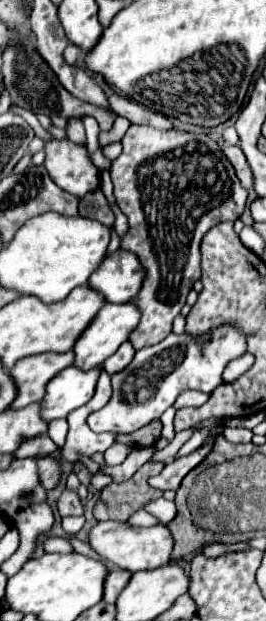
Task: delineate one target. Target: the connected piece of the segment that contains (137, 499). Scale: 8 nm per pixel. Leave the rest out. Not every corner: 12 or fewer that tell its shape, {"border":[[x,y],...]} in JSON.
{"border":[[163,462],[143,464],[123,484],[107,484],[97,520],[127,520],[163,496],[147,484]]}

